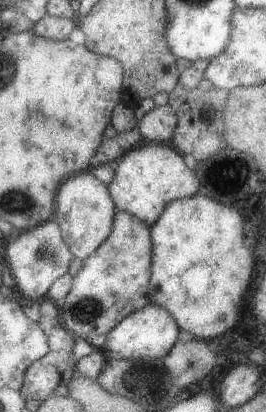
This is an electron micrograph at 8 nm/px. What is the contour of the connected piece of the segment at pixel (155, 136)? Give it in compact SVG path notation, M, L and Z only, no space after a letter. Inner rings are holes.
M169 104L165 106L155 105L142 118L138 128L145 142L171 144L176 133L177 123L176 112Z

